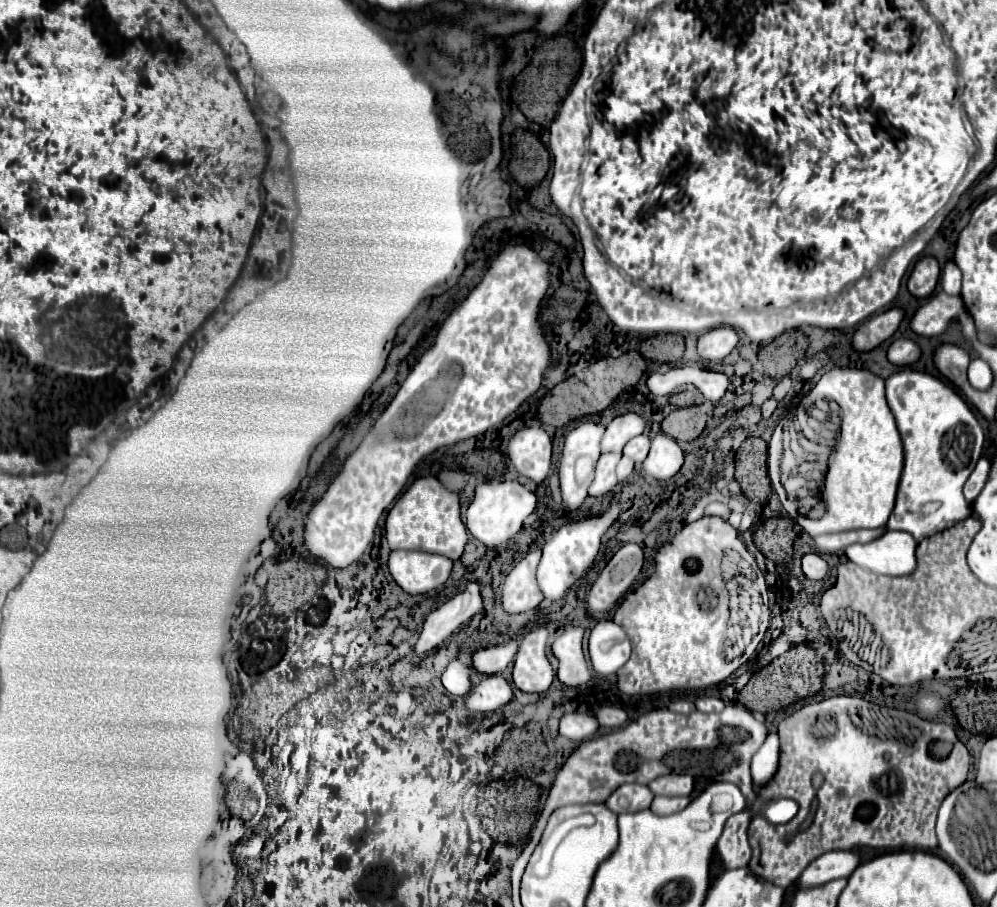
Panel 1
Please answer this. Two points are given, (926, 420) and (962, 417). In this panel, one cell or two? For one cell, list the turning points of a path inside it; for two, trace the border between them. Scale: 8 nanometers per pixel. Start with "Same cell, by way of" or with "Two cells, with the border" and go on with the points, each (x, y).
Same cell, by way of (940, 420), (962, 412)

